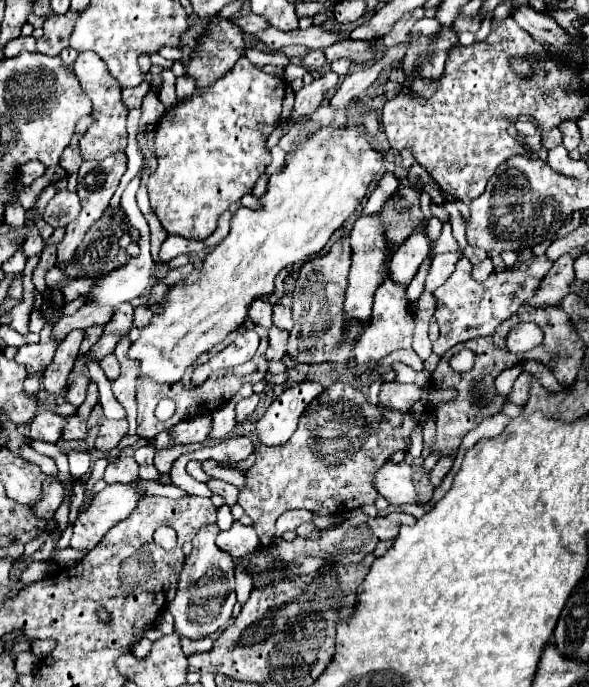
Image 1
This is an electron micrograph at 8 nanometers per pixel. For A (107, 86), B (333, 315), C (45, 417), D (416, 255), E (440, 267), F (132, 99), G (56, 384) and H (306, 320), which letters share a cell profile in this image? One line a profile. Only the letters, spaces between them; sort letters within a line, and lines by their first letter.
A
B H
C
D
E
F
G

